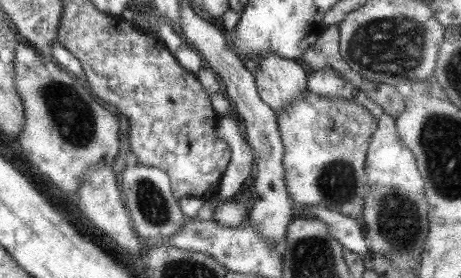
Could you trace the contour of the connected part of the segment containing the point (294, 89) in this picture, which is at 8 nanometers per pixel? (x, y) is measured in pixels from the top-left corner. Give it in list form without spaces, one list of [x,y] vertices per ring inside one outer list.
[[[267,52],[258,58],[255,83],[258,96],[278,116],[285,106],[299,100],[307,91],[308,69],[299,60],[288,60]]]

